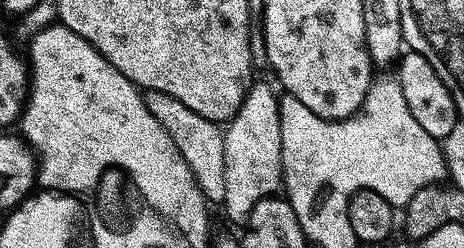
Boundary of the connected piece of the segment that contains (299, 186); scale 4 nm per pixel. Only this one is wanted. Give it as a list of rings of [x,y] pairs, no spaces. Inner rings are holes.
[[[396,78],[377,79],[366,102],[348,120],[329,123],[306,110],[306,106],[284,102],[280,106],[280,121],[286,196],[324,196],[324,182],[328,188],[356,184],[356,193],[393,194],[399,188],[413,187],[412,172],[416,172],[417,189],[439,185],[448,176],[441,141],[430,138],[430,134],[418,126],[414,114],[410,114],[410,106],[406,106],[406,94]],[[319,140],[324,147],[324,156],[312,153],[312,147]],[[328,172],[348,172],[348,180],[344,180],[344,176],[328,176]]]

